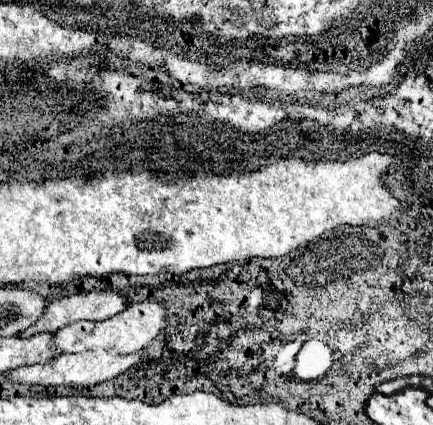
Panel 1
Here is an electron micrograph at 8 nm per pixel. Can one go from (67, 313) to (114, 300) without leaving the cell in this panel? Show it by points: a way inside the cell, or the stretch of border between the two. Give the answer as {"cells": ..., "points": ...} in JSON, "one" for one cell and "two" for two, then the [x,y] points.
{"cells":"one","points":[[89,302]]}

